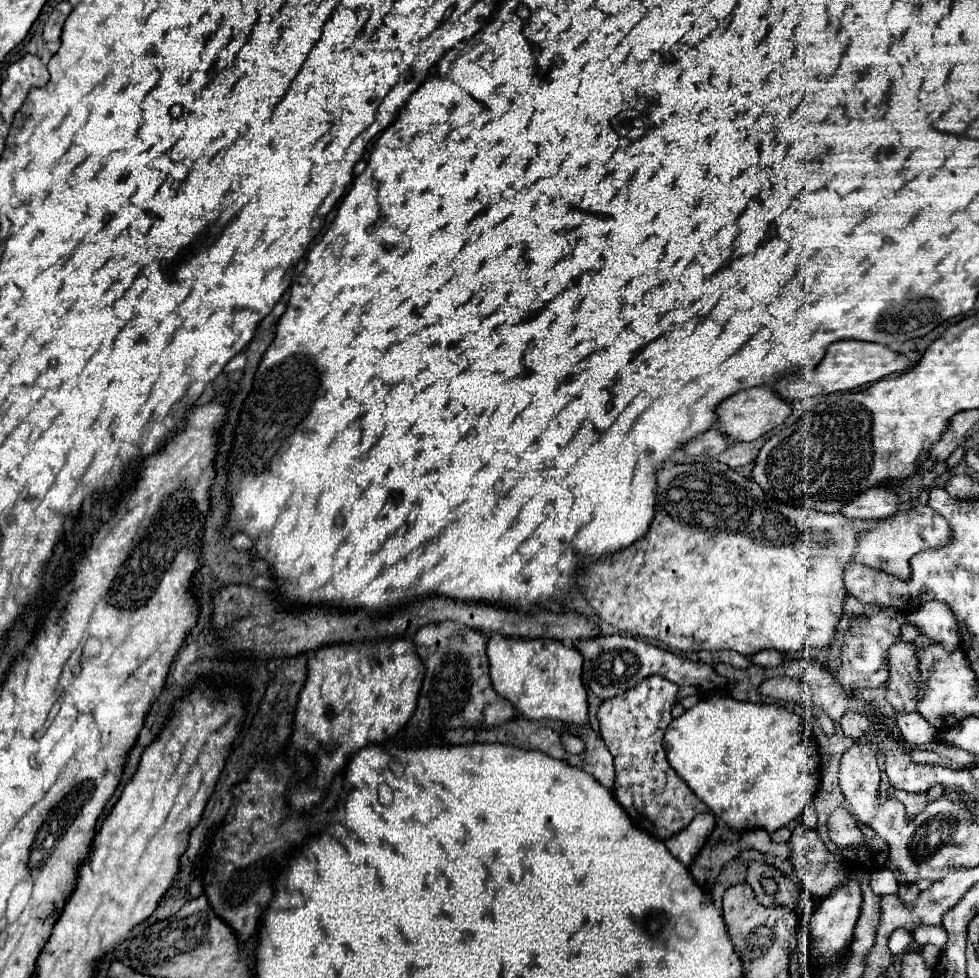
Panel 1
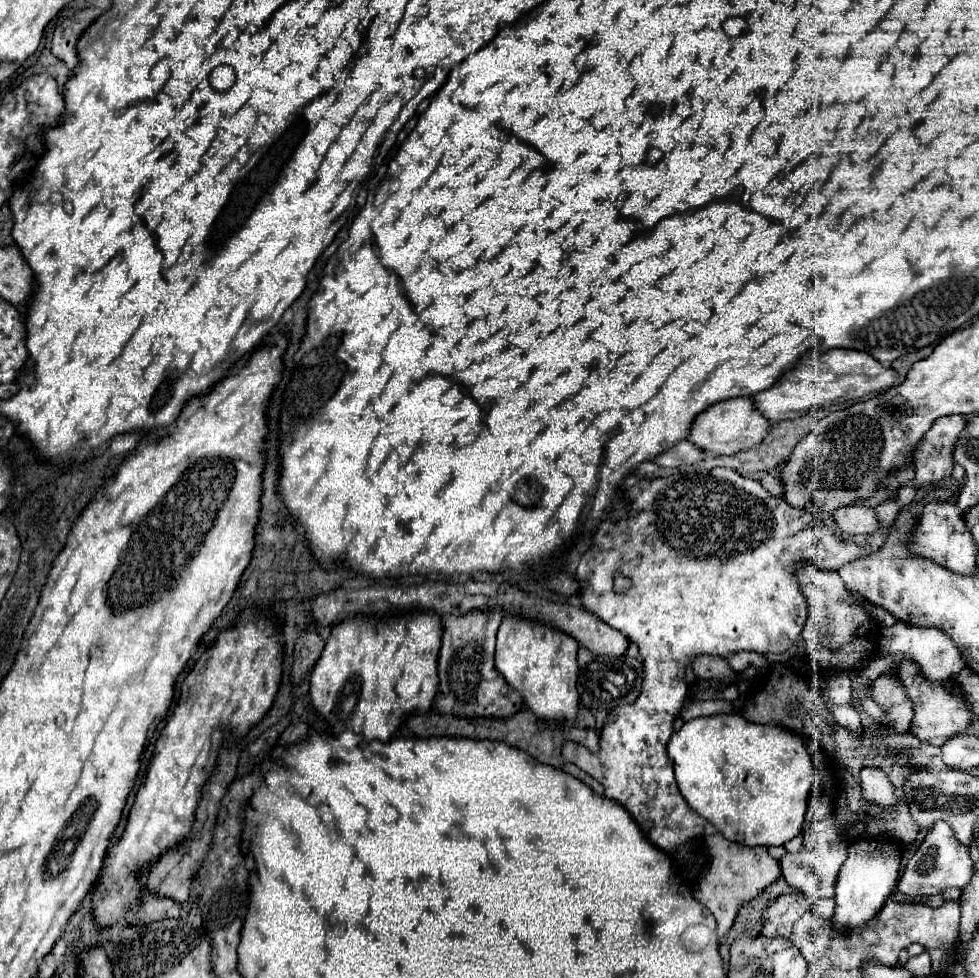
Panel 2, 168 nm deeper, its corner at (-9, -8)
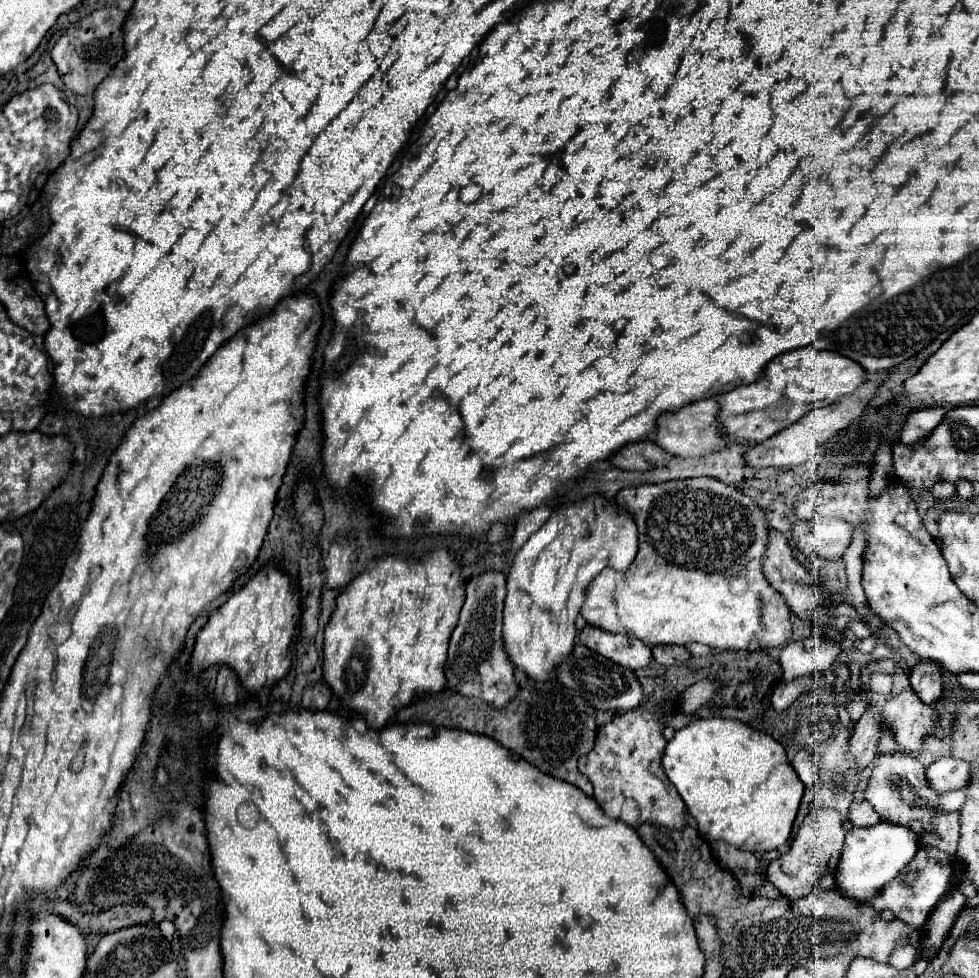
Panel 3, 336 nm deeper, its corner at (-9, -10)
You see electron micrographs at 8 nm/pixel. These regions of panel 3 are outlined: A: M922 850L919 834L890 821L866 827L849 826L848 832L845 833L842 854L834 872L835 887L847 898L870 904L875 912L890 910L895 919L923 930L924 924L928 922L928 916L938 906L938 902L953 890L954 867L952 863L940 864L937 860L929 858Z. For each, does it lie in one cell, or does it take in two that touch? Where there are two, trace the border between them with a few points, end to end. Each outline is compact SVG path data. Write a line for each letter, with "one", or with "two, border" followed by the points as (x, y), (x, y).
A: two, border (921, 850), (894, 876), (868, 903)

